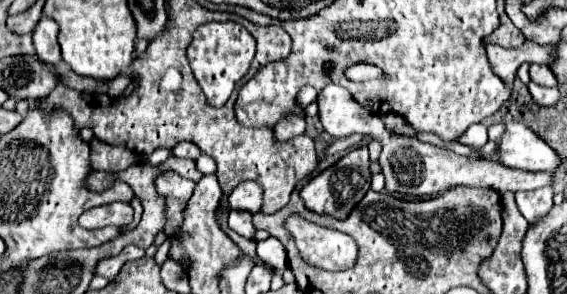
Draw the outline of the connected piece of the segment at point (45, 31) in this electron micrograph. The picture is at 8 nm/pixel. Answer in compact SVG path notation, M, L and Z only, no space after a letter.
M42 16L42 20L38 22L38 28L34 28L34 34L32 34L34 48L46 64L58 68L62 64L62 54L60 54L56 36L58 36L58 24L54 24L54 20Z

